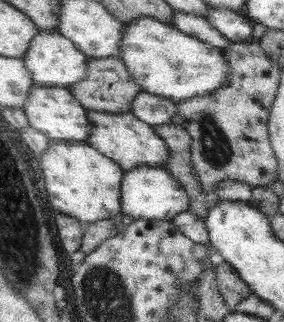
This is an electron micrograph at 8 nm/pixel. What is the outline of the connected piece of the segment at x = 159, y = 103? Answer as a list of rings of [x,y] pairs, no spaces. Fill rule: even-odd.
[[[140,92],[133,101],[131,111],[138,119],[149,123],[150,125],[170,124],[172,115],[177,113],[177,102],[166,96],[154,95],[148,92]]]

